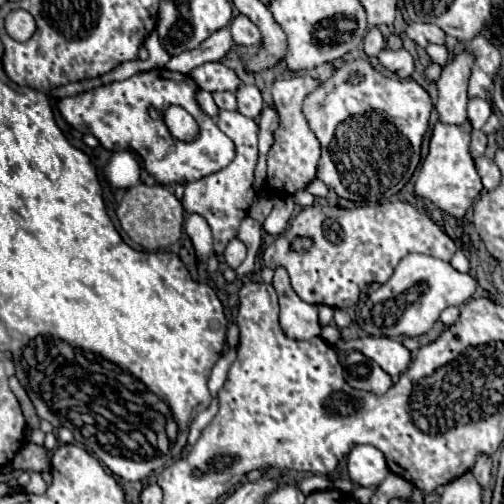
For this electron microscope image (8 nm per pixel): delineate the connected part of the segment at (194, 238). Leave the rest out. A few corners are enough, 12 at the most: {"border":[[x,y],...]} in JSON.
{"border":[[187,214],[185,232],[201,260],[213,254],[211,228],[201,214]]}

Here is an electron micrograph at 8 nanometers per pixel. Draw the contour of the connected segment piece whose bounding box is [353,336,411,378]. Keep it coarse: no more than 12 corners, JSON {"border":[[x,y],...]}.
{"border":[[357,338],[353,348],[389,376],[407,370],[411,352],[395,338]]}

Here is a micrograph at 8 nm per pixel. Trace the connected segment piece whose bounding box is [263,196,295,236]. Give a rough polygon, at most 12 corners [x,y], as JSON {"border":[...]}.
{"border":[[289,196],[275,204],[267,216],[263,230],[279,236],[287,228],[293,214],[293,200]]}

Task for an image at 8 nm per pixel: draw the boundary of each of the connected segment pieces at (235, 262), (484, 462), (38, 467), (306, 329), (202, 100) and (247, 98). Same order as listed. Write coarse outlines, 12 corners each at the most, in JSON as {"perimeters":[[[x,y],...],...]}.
{"perimeters":[[[233,238],[225,248],[225,262],[237,268],[245,260],[245,246]],[[479,456],[471,472],[481,486],[489,484],[491,458]],[[27,442],[13,468],[43,474],[51,470],[43,446]],[[283,266],[275,268],[279,322],[293,340],[321,334],[315,304],[303,302]],[[197,92],[197,104],[213,120],[219,108],[209,92]],[[253,84],[235,92],[243,116],[257,118],[263,110],[261,92]]]}

